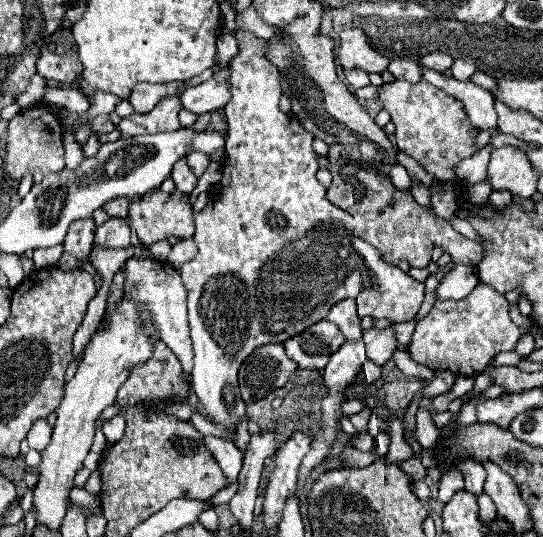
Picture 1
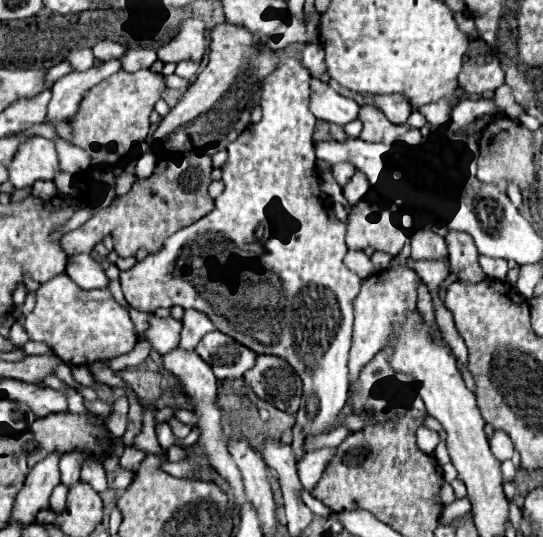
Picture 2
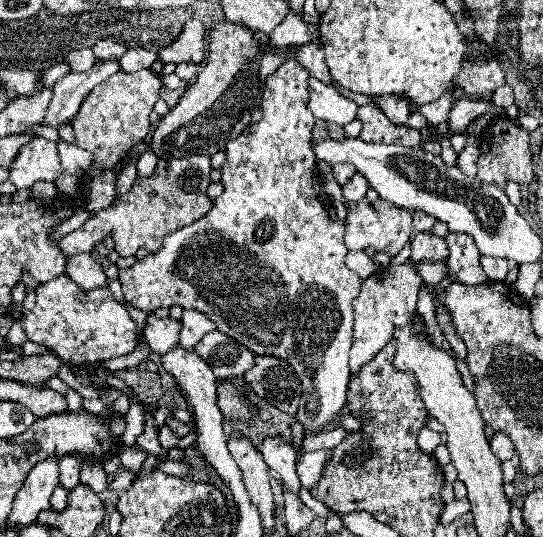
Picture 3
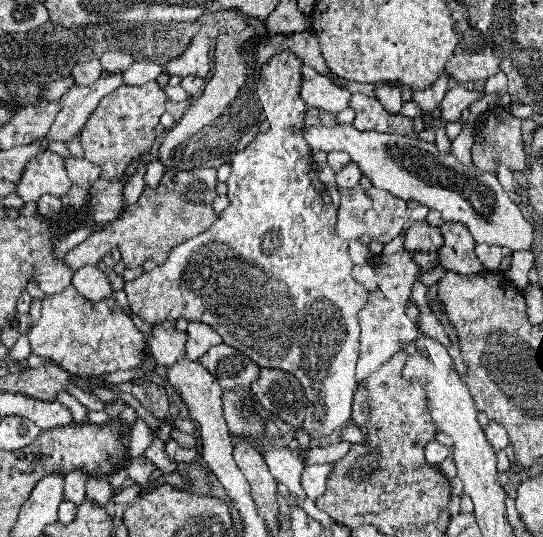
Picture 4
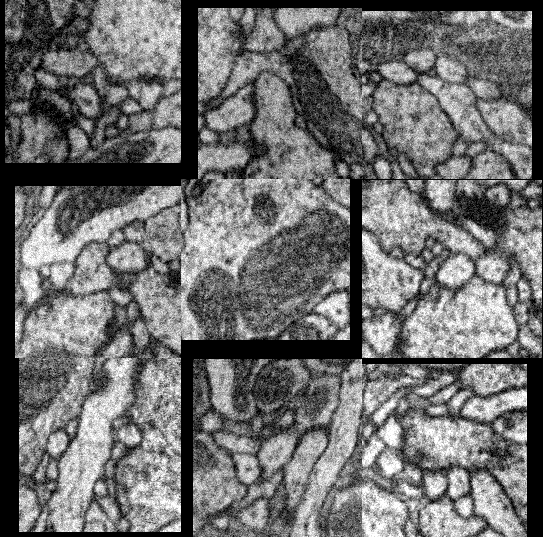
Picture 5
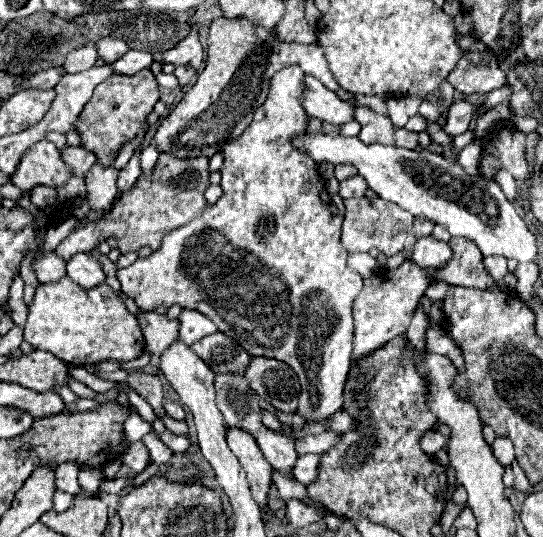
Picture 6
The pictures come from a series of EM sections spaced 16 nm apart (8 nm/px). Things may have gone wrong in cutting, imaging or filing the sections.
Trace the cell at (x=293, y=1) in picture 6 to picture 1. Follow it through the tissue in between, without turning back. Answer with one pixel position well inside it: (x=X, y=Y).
(x=249, y=20)

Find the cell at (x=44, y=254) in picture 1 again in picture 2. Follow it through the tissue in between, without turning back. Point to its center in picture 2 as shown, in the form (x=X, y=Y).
(x=497, y=269)

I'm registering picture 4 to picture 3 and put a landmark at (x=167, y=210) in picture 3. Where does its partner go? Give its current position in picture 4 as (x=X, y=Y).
(x=173, y=222)

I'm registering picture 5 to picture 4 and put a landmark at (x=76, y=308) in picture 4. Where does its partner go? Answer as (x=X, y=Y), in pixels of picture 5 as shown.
(x=470, y=296)

